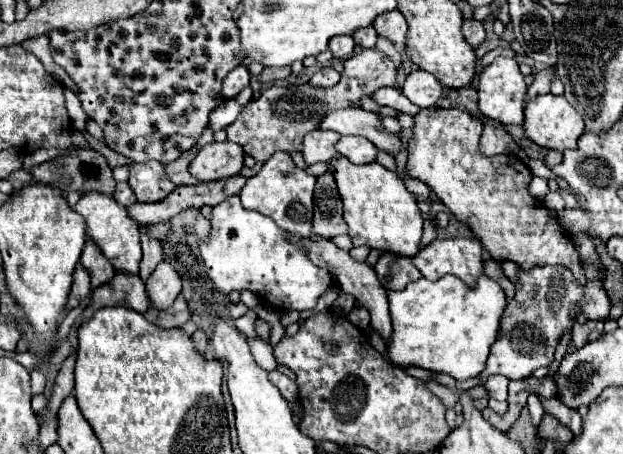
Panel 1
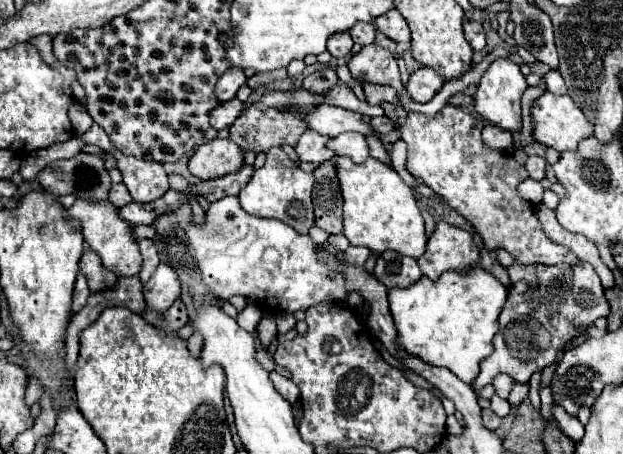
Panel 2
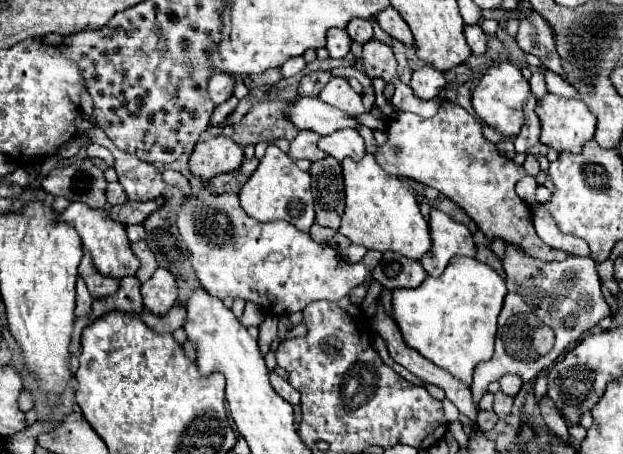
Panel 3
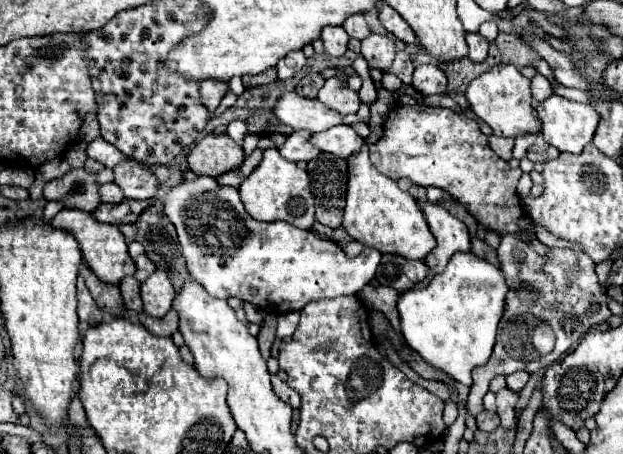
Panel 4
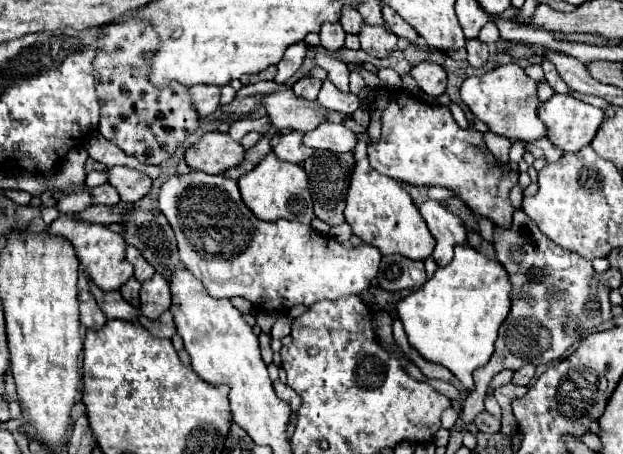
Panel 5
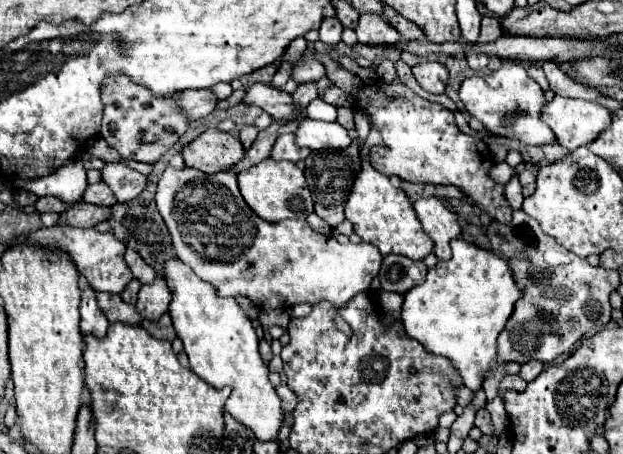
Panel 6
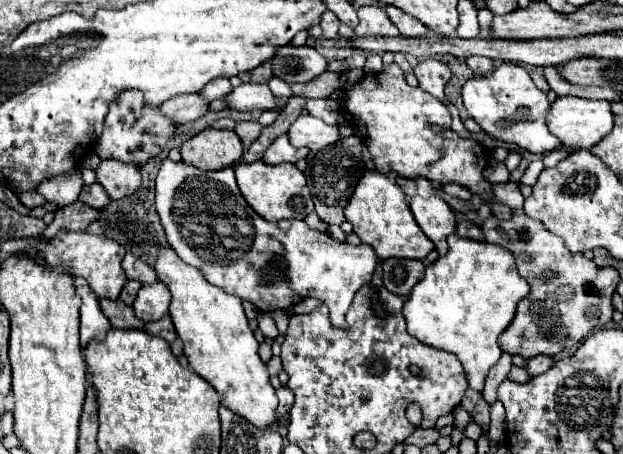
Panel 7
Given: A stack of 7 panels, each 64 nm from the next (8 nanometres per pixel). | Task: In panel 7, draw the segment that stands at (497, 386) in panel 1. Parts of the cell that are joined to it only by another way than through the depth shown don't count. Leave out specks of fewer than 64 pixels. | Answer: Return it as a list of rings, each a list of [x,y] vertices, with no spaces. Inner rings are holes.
[[[540,356],[540,358],[530,358],[528,360],[528,364],[526,364],[526,372],[528,372],[528,376],[538,376],[538,374],[542,374],[542,372],[546,372],[546,370],[550,370],[552,368],[552,364],[554,364],[554,358],[548,358],[548,356]]]

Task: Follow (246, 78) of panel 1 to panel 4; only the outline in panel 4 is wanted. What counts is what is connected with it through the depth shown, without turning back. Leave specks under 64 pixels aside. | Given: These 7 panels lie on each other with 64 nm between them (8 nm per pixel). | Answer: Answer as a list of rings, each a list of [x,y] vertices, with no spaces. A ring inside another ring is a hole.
[[[204,80],[200,84],[200,94],[204,98],[204,102],[208,104],[208,110],[214,112],[220,104],[220,100],[224,98],[224,94],[228,92],[228,82],[218,82],[218,80]]]

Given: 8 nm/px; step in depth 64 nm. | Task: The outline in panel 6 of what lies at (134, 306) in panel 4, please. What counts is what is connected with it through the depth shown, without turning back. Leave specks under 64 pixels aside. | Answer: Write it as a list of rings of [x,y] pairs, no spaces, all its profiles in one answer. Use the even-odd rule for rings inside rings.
[[[132,280],[126,288],[124,288],[124,292],[122,292],[122,300],[124,302],[128,302],[128,304],[134,304],[136,300],[138,300],[138,290],[140,290],[140,282],[138,280]]]

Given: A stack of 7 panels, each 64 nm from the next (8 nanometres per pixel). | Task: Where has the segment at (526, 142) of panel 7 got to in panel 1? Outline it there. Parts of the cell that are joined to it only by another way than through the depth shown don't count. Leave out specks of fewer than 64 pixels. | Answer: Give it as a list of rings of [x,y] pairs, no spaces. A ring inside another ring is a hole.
[[[496,58],[492,64],[488,64],[478,82],[478,106],[480,112],[492,120],[498,120],[502,124],[518,124],[522,126],[524,122],[524,96],[526,96],[526,82],[522,72],[518,70],[518,62],[514,58]]]

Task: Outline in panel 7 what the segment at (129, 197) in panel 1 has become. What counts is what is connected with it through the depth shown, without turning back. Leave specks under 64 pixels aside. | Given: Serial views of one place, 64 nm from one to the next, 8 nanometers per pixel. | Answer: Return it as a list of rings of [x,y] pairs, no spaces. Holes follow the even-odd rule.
[[[98,182],[92,184],[92,186],[84,186],[78,200],[86,202],[88,206],[92,206],[96,210],[102,210],[102,208],[106,208],[112,202],[112,198],[106,194],[106,190]]]

